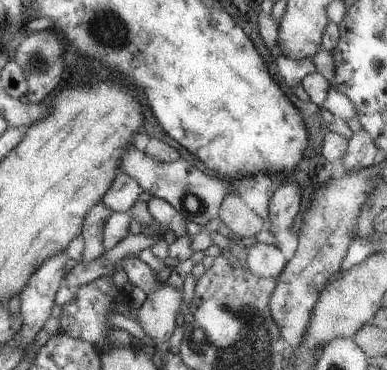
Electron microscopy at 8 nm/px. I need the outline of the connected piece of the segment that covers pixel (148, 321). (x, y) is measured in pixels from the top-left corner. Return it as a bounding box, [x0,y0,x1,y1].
[136,282,182,344]

